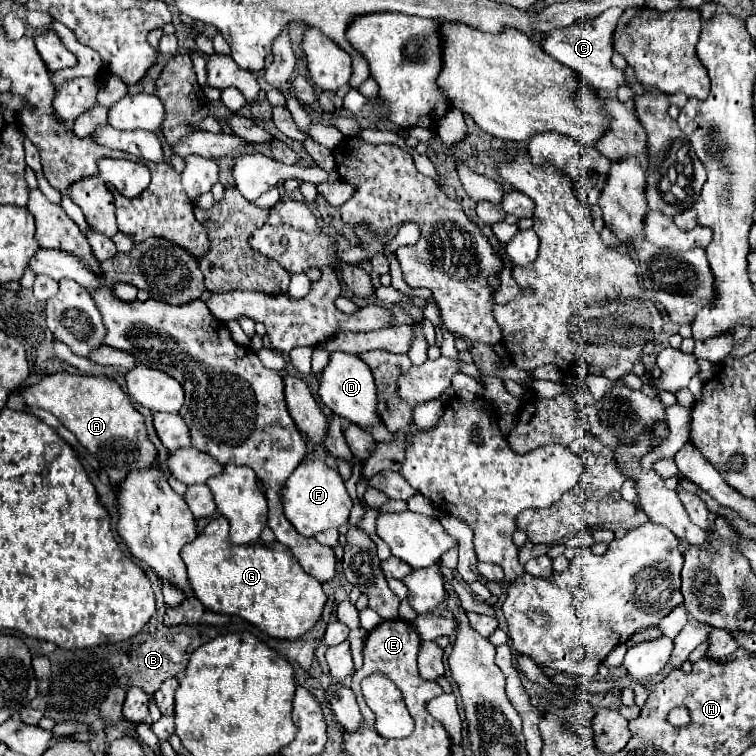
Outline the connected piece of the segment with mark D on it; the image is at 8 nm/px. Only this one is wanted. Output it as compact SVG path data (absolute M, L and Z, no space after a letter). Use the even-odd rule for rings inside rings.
M332 353L330 355L330 363L328 367L322 371L320 375L320 399L322 403L338 417L344 417L348 421L352 421L354 425L370 431L370 427L382 423L376 411L376 403L378 403L378 395L376 395L376 383L372 377L370 367L354 353Z

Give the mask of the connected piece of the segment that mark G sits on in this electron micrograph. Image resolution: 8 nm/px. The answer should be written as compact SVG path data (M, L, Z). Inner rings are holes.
M214 517L210 523L204 527L204 531L190 543L184 545L180 551L186 567L188 567L188 579L192 585L194 595L200 599L200 603L214 611L214 613L224 613L224 615L238 615L250 623L254 623L258 629L268 633L270 637L276 639L298 639L302 637L308 629L314 627L314 623L320 619L320 613L326 603L326 593L322 591L322 585L318 579L308 575L300 563L294 559L290 549L278 541L264 545L264 543L254 543L254 545L234 545L230 543L230 525L226 519Z

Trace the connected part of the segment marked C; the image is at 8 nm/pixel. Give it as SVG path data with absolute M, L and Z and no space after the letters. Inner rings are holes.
M610 7L596 19L582 19L566 29L550 31L548 37L544 39L544 51L550 53L558 63L570 67L576 71L582 83L590 85L592 89L600 93L614 93L618 87L628 85L628 79L622 69L614 67L610 57L612 57L612 31L618 23L618 17L622 15L622 9Z

